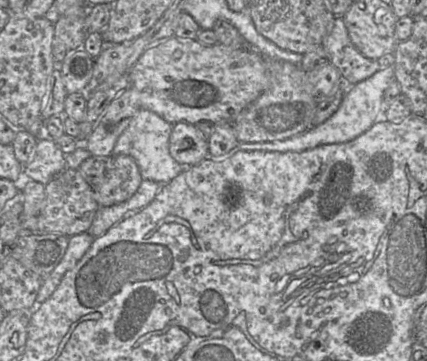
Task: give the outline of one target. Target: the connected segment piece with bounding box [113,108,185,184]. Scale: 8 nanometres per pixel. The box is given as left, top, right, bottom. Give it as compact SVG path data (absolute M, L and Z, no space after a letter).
M141 108L132 118L125 131L119 136L113 155L132 157L138 165L143 179L159 184L166 184L175 179L185 169L177 163L169 152L169 138L173 124L167 122L158 114Z

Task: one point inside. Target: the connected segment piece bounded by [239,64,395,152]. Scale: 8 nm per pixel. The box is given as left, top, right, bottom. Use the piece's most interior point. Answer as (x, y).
(363, 103)

